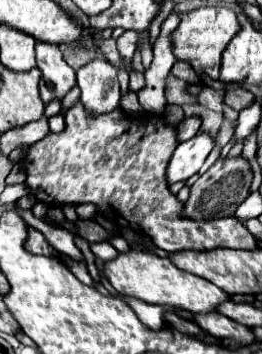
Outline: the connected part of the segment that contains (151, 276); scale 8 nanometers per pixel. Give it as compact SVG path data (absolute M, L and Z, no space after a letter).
M136 249L118 253L112 261L106 261L102 265L102 273L118 293L136 297L152 305L164 305L164 307L170 305L170 307L192 311L192 313L208 313L208 311L214 311L216 305L228 299L228 295L222 289L214 287L210 281L202 277L180 271L178 267L174 267L174 263L170 263L168 257L158 257L154 253L142 253Z

